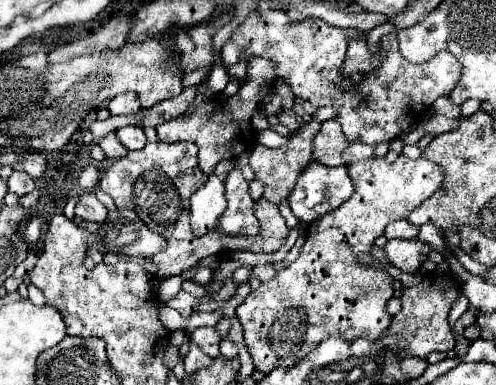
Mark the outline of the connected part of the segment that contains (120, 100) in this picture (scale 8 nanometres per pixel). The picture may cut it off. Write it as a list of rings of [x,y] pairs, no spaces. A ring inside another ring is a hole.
[[[121,93],[109,101],[107,109],[111,111],[111,115],[129,115],[129,113],[139,111],[141,105],[135,93]]]

